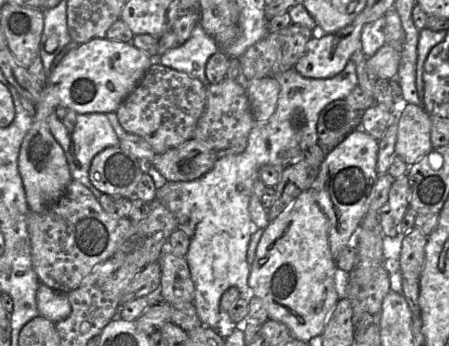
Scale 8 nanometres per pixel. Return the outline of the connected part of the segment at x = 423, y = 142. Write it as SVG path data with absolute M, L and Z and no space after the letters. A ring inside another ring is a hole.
M422 105L398 107L398 131L395 154L409 166L432 150L430 115Z

